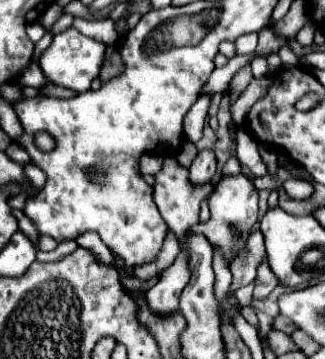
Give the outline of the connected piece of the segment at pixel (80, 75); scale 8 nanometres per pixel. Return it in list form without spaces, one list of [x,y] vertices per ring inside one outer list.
[[[70,27],[68,31],[54,35],[50,47],[40,57],[40,67],[52,83],[74,89],[78,93],[84,93],[90,89],[90,83],[100,75],[100,69],[104,63],[104,53],[106,53],[104,43],[94,41],[90,37],[84,37],[74,27]]]

